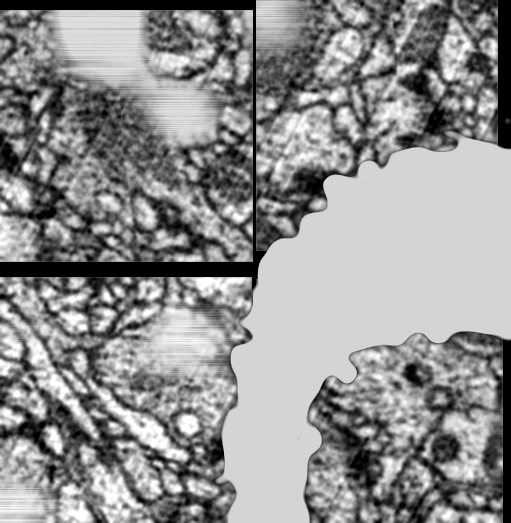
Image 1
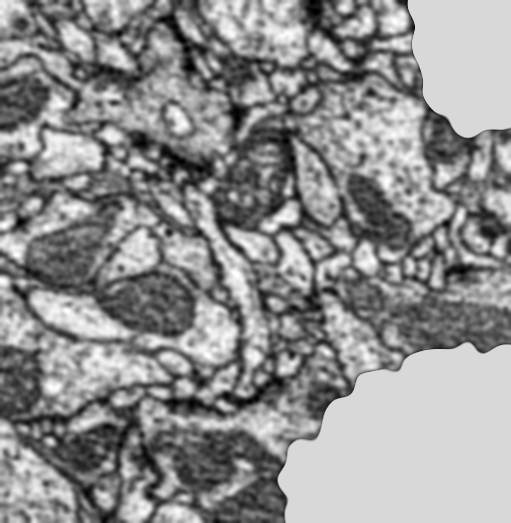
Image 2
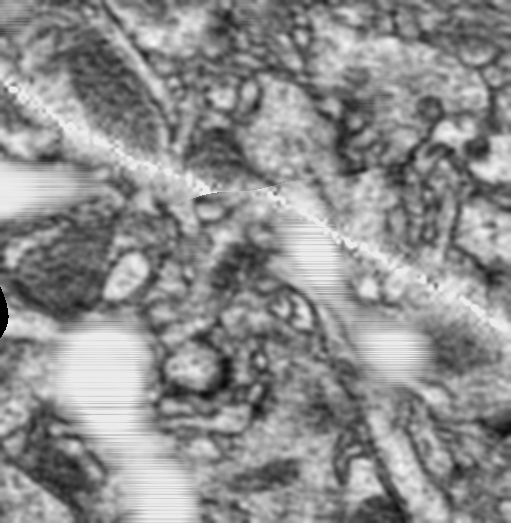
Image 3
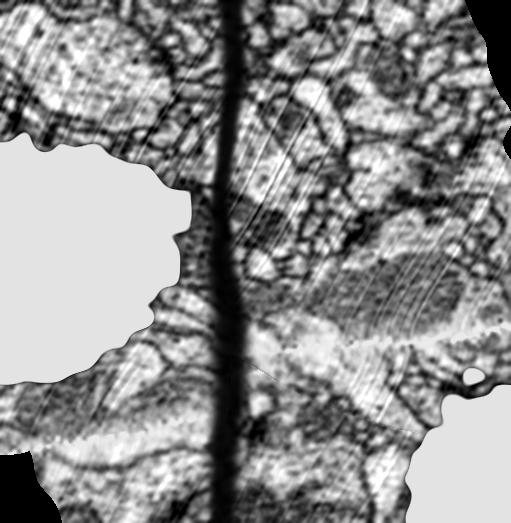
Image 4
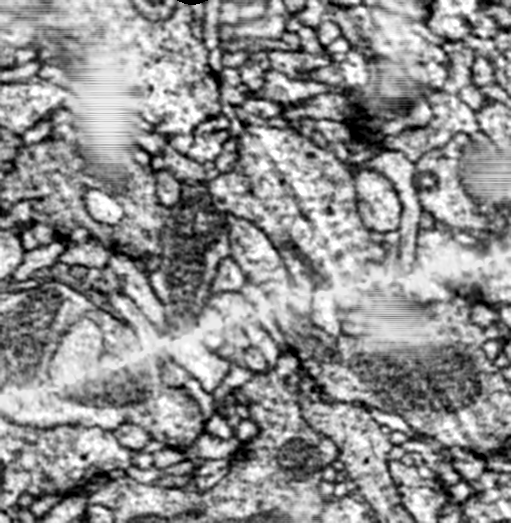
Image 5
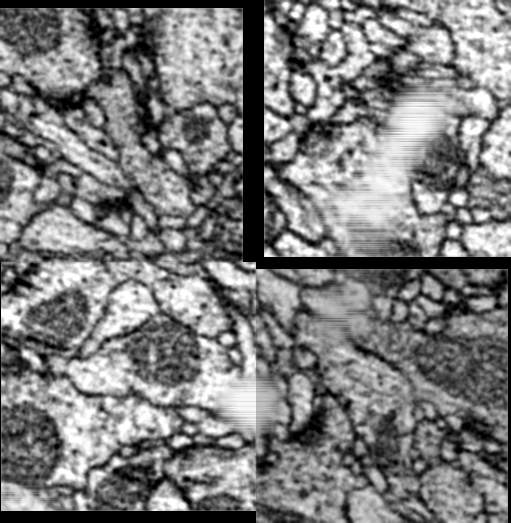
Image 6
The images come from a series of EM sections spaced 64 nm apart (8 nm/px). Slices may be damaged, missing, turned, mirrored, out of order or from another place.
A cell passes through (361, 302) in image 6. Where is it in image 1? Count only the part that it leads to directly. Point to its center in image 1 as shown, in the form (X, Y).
(76, 322)

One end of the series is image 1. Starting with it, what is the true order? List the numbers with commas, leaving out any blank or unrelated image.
1, 3, 5, 4, 2, 6

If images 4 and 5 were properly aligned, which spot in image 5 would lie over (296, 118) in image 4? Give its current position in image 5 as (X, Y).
(377, 185)

